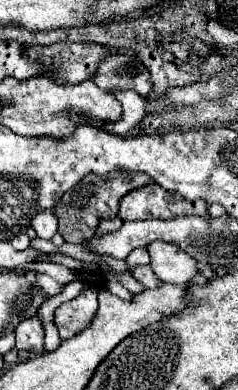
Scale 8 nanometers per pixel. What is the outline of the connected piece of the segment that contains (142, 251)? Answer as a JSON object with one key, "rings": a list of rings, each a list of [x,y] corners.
{"rings":[[[136,248],[136,250],[132,250],[130,256],[126,258],[128,270],[134,270],[134,266],[138,266],[138,264],[148,264],[148,262],[150,262],[150,256],[148,256],[146,248]]]}

